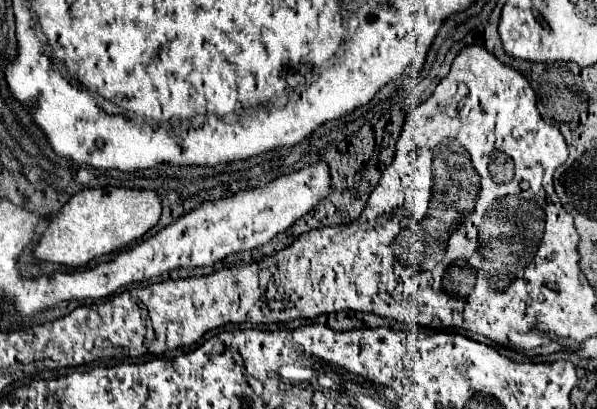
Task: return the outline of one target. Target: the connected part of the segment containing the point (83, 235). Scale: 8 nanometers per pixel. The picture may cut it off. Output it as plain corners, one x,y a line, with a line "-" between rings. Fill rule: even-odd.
84,189
76,193
36,245
36,257
68,267
82,267
90,259
120,249
144,237
162,217
162,195
148,189

